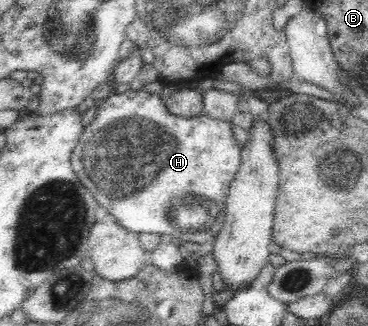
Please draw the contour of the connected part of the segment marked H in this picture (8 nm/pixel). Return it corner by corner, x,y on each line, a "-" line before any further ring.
130,89
125,93
116,92
114,95
110,94
109,97
98,102
96,118
84,128
72,152
72,170
74,170
74,174
77,177
80,177
80,184
84,184
86,190
92,193
92,196
96,199
96,202
106,209
116,219
116,222
127,231
138,235
154,233
162,238
180,238
184,243
196,241
198,244
203,244
213,241
218,236
220,229
223,229
221,223
225,218
224,211
227,196
230,183
234,181
238,166
240,166
242,145
236,142
236,138
233,136
231,128
233,123
231,121
217,120
202,113
192,117
178,117
177,115
172,115
166,109
166,104
163,101
158,94
150,94
146,90

